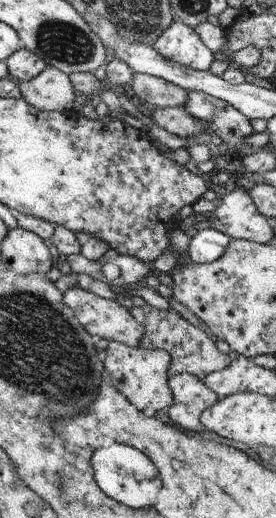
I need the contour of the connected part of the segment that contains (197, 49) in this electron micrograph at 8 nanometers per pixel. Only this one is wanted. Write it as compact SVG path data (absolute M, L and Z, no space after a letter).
M175 19L154 43L154 49L184 67L196 70L210 70L215 61L214 53L202 42L193 27Z

